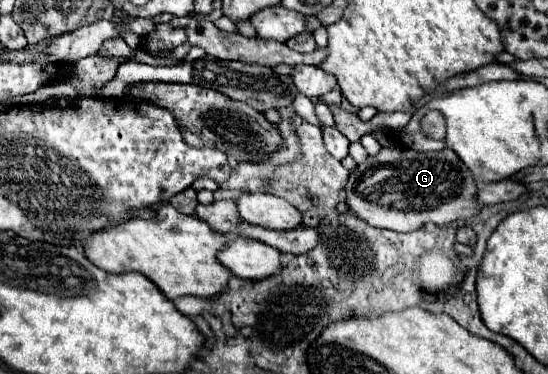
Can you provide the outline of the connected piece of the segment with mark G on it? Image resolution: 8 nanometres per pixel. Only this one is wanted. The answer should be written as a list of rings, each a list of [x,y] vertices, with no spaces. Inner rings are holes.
[[[385,147],[351,171],[345,185],[345,201],[349,209],[369,225],[399,233],[417,231],[425,223],[447,225],[469,219],[481,209],[473,175],[451,149],[419,153],[405,147]]]

